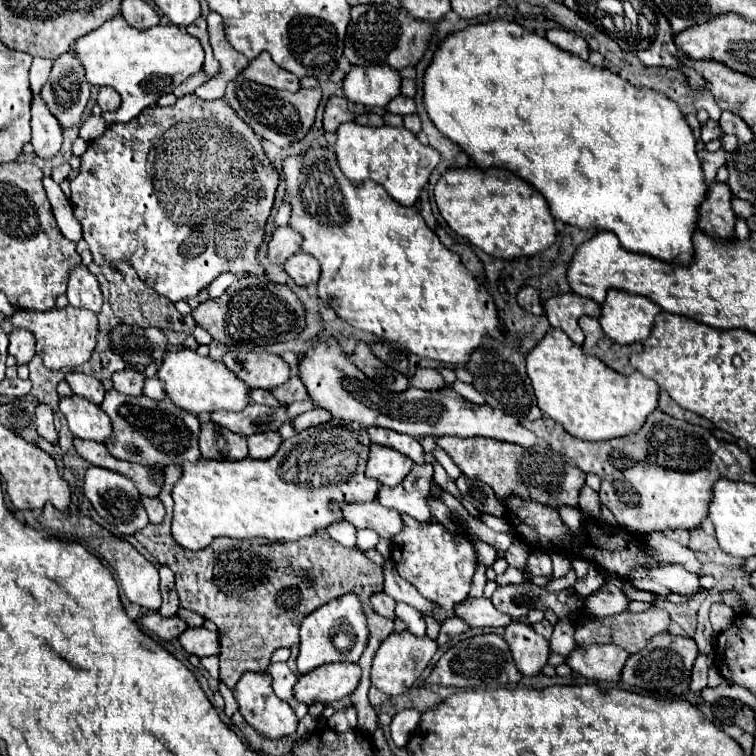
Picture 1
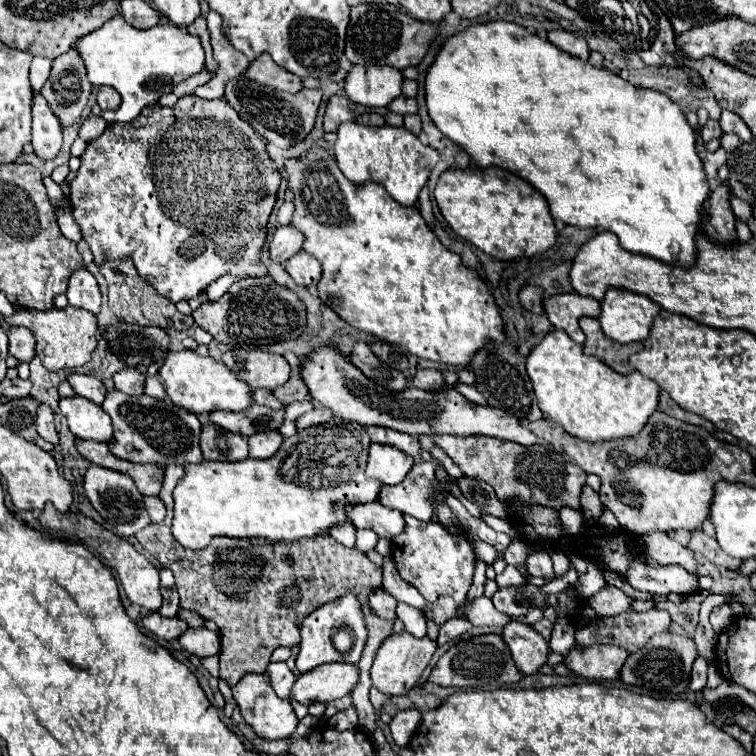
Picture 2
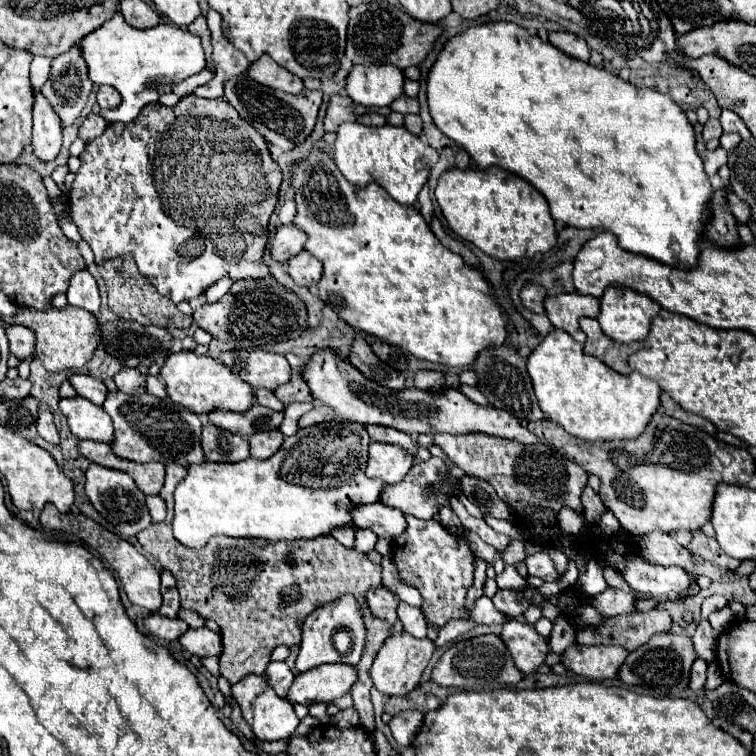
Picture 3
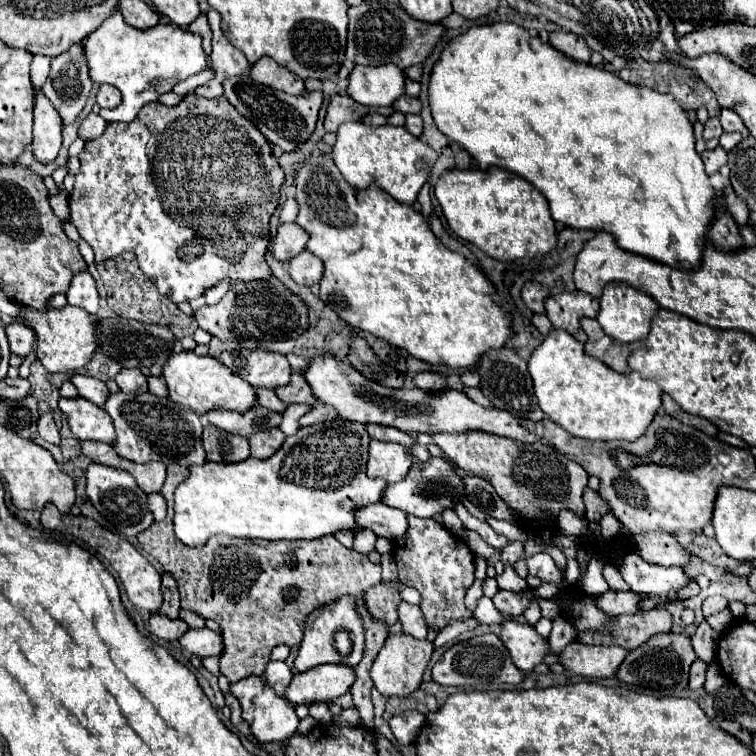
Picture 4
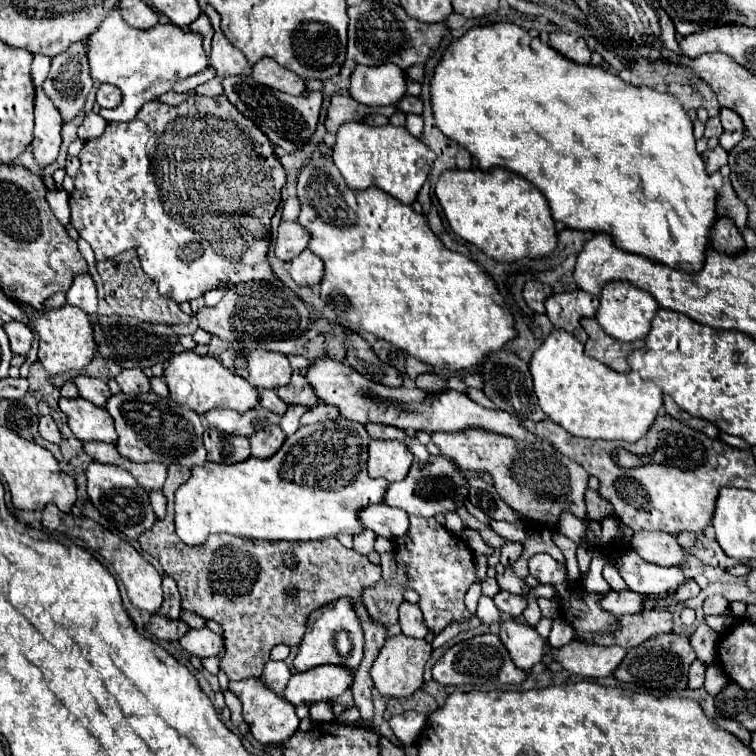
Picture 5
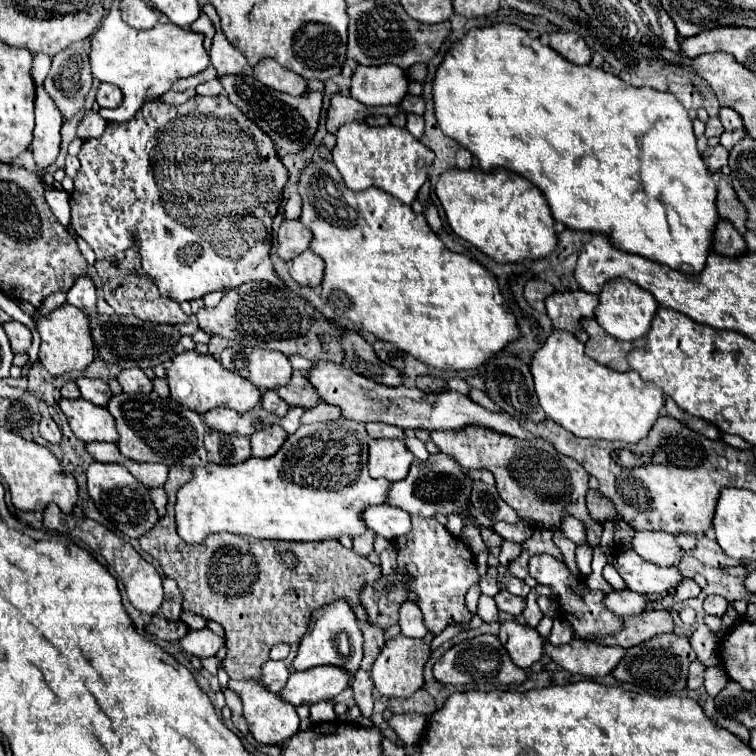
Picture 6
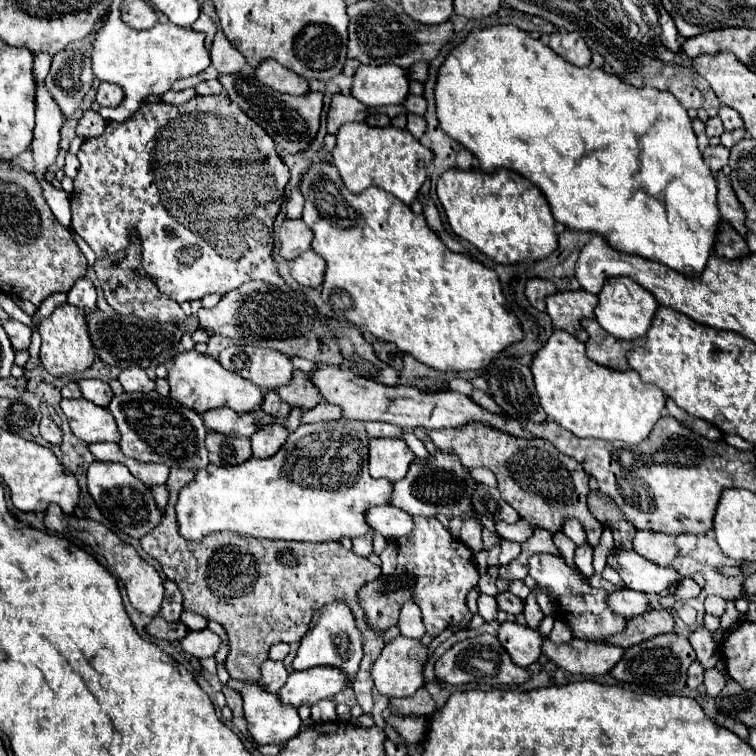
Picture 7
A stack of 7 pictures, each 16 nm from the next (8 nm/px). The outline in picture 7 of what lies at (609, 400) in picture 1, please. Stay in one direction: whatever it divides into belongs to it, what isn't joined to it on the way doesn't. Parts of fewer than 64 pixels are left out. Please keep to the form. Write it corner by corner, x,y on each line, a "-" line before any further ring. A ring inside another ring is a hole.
554,330
548,344
534,356
530,368
540,404
548,418
580,438
640,444
640,440
646,440
652,432
666,406
666,396
658,386
642,382
634,370
616,372
594,364
586,356
584,342
564,330

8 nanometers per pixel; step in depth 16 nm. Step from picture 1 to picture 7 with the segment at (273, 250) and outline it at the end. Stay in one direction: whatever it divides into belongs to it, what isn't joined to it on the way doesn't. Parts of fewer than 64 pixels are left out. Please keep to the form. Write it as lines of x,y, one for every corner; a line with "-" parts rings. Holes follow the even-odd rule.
284,220
280,226
280,254
288,260
304,254
312,244
312,230
302,220

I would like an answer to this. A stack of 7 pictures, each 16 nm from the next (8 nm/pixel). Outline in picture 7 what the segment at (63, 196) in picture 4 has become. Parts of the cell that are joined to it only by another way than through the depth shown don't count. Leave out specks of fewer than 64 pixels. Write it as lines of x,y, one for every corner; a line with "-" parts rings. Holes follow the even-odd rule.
40,180
40,186
42,186
44,198
46,198
48,206
52,208
56,220
62,226
70,228
70,198
68,198
68,194
62,188
56,188
54,184
50,184
48,180

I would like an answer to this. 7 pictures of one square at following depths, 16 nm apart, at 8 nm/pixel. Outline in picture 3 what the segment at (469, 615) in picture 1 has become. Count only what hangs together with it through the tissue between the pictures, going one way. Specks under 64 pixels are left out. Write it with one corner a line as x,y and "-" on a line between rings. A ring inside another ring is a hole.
482,596
476,600
476,606
474,610
470,610
470,618
476,622
476,624
504,624
506,618
502,612
498,612
492,604
490,598

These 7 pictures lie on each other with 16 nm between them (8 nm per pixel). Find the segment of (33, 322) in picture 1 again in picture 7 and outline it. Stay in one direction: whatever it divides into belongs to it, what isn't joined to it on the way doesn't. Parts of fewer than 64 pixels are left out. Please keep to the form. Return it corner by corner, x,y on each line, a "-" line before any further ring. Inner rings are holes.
66,302
60,304
46,320
40,322
38,332
42,336
42,348
40,348
42,366
54,378
64,378
64,376
74,374
74,372
84,372
94,364
96,354
94,354
94,348
92,348
92,342
88,336
86,316
76,306
70,306

